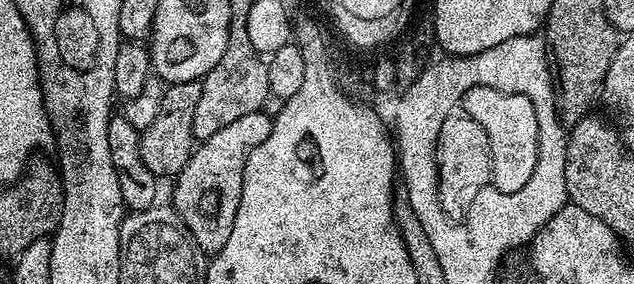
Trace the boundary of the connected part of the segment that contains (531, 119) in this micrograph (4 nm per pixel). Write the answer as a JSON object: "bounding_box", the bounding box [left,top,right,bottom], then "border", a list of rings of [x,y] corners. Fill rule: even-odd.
{"bounding_box":[464,86,538,192],"border":[[[473,86],[464,100],[467,112],[475,114],[487,128],[495,148],[495,175],[501,190],[517,192],[533,168],[533,153],[538,148],[538,128],[535,110],[522,96],[497,93],[490,86]]]}

